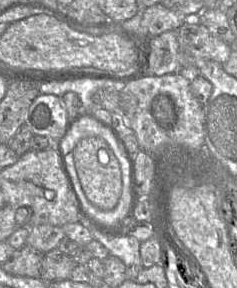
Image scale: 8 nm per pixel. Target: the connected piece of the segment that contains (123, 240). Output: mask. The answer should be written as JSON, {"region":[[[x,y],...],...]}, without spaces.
{"region":[[[90,228],[94,240],[99,241],[110,255],[119,258],[127,267],[141,265],[140,242],[132,236],[119,237],[106,235],[95,228]]]}

